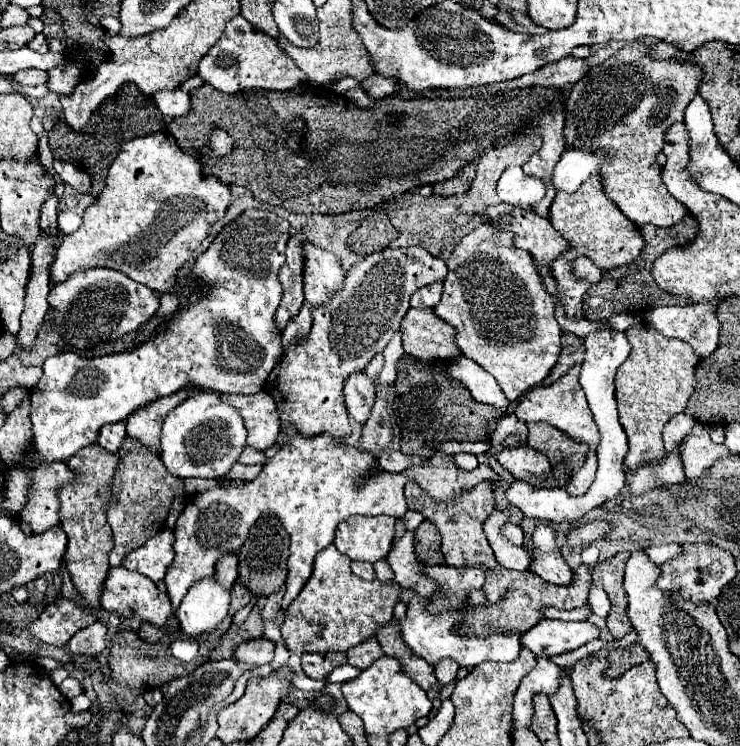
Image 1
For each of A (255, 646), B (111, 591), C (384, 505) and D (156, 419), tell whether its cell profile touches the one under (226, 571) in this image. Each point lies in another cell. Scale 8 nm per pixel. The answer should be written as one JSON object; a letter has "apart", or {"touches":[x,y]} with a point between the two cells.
{"A":"apart","B":"apart","C":{"touches":[219,559]},"D":"apart"}

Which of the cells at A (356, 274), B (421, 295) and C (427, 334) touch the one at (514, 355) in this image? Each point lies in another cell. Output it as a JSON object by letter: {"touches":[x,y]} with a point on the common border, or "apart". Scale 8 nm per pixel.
{"A":{"touches":[447,270]},"B":{"touches":[441,294]},"C":{"touches":[449,325]}}

